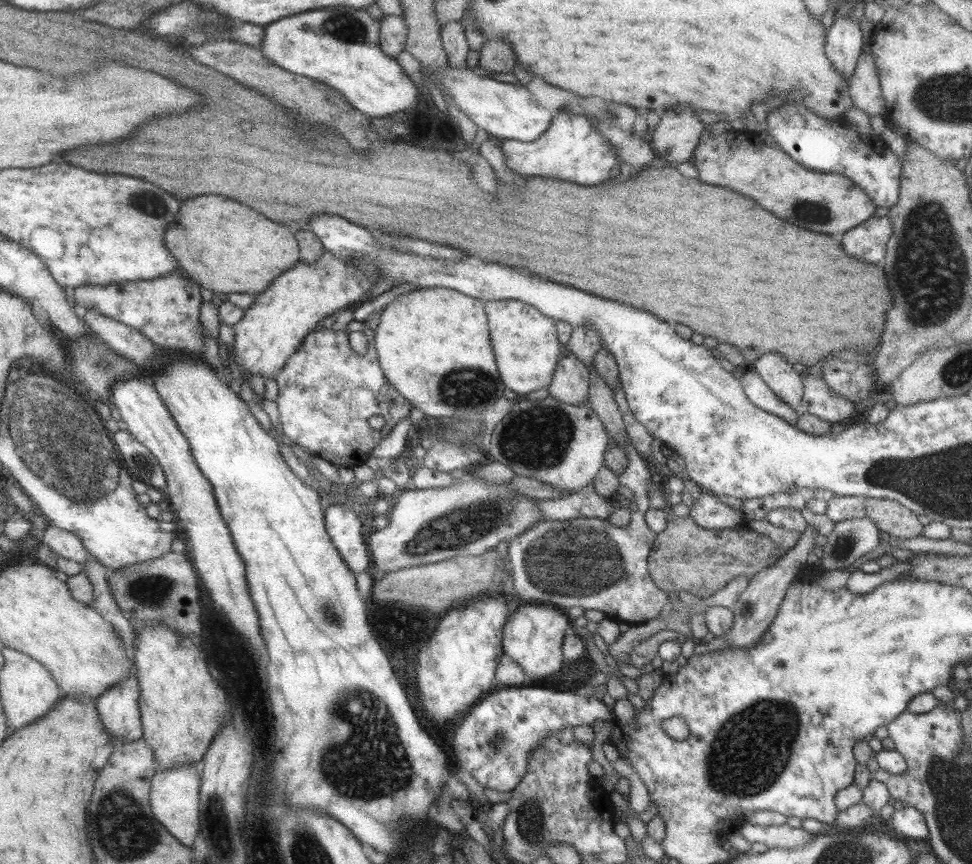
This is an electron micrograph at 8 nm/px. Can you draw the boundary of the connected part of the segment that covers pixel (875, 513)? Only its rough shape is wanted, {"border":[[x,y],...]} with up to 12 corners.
{"border":[[864,497],[878,530],[908,539],[921,535],[916,514],[894,500]]}

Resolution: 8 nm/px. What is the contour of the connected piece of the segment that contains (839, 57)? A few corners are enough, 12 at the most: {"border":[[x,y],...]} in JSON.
{"border":[[835,19],[823,43],[827,60],[845,80],[862,49],[858,23]]}

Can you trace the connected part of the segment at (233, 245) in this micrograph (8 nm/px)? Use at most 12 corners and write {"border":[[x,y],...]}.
{"border":[[237,200],[183,202],[166,244],[213,293],[259,295],[301,261]]}

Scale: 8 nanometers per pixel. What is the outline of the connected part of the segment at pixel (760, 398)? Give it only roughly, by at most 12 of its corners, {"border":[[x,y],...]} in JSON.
{"border":[[755,371],[740,383],[751,404],[794,424],[800,411],[779,400]]}

